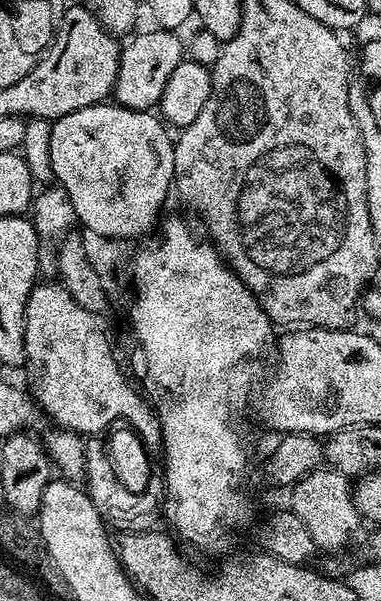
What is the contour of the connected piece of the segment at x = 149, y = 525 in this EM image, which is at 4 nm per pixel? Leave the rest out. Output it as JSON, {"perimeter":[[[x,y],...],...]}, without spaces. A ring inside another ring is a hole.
{"perimeter":[[[98,437],[91,438],[89,442],[85,444],[86,448],[86,473],[84,476],[84,490],[87,495],[89,495],[90,500],[92,501],[92,505],[96,505],[96,513],[100,513],[100,517],[102,518],[102,522],[106,524],[107,528],[113,529],[118,533],[125,533],[128,531],[152,531],[155,530],[159,526],[158,518],[161,520],[164,515],[164,491],[161,486],[151,485],[147,488],[146,491],[140,492],[139,495],[136,493],[130,493],[128,489],[121,484],[121,481],[118,480],[117,473],[114,471],[113,465],[110,463],[110,458],[107,455],[107,448],[104,446],[103,440]]]}

